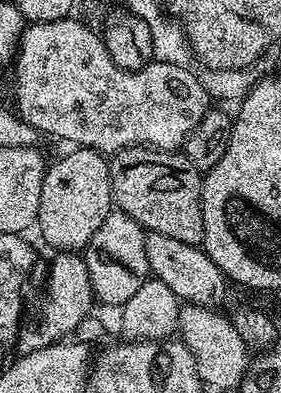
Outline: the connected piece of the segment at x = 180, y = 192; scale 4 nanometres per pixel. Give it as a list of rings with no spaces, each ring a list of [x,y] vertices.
[[[146,145],[126,147],[108,161],[112,200],[121,213],[130,215],[148,233],[170,235],[181,243],[200,245],[204,224],[200,210],[202,173],[183,152],[150,149]]]

